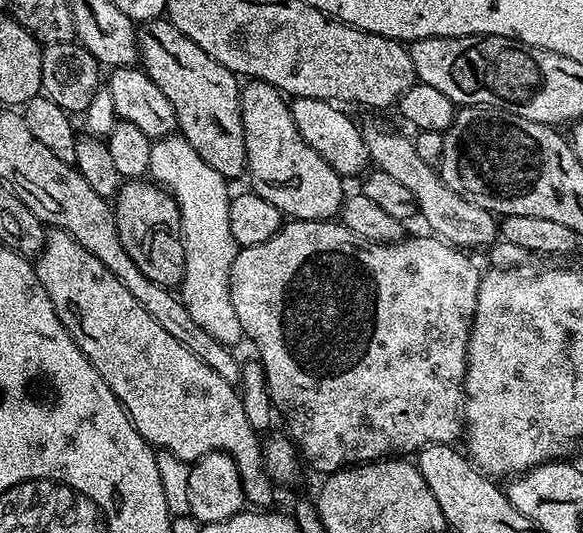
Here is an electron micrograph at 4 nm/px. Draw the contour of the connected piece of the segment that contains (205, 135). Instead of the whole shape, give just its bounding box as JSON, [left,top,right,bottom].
[137,19,246,178]

